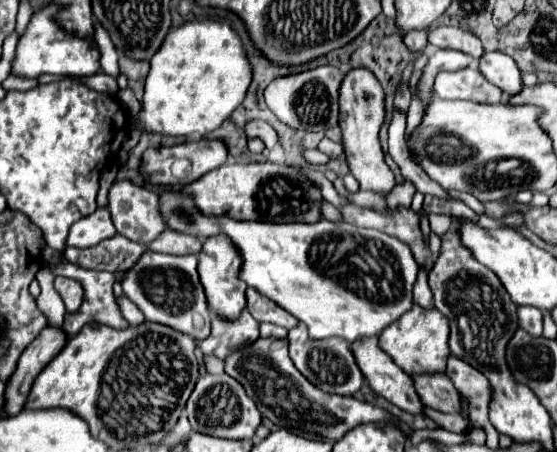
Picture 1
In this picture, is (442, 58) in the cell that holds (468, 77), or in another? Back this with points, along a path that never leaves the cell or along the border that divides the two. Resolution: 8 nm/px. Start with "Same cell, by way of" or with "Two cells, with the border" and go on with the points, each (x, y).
Two cells, with the border (434, 96), (433, 86), (438, 73), (442, 71), (459, 71), (475, 63)

